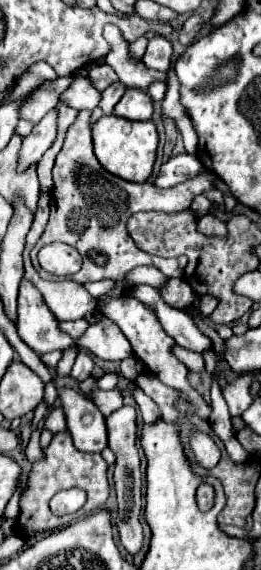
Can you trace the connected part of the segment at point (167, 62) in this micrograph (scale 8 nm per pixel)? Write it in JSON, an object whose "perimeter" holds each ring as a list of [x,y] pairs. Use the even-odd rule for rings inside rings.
{"perimeter":[[[155,36],[153,40],[149,40],[147,52],[143,56],[143,64],[151,70],[167,72],[171,66],[171,58],[173,58],[173,46],[171,46],[169,38]]]}

